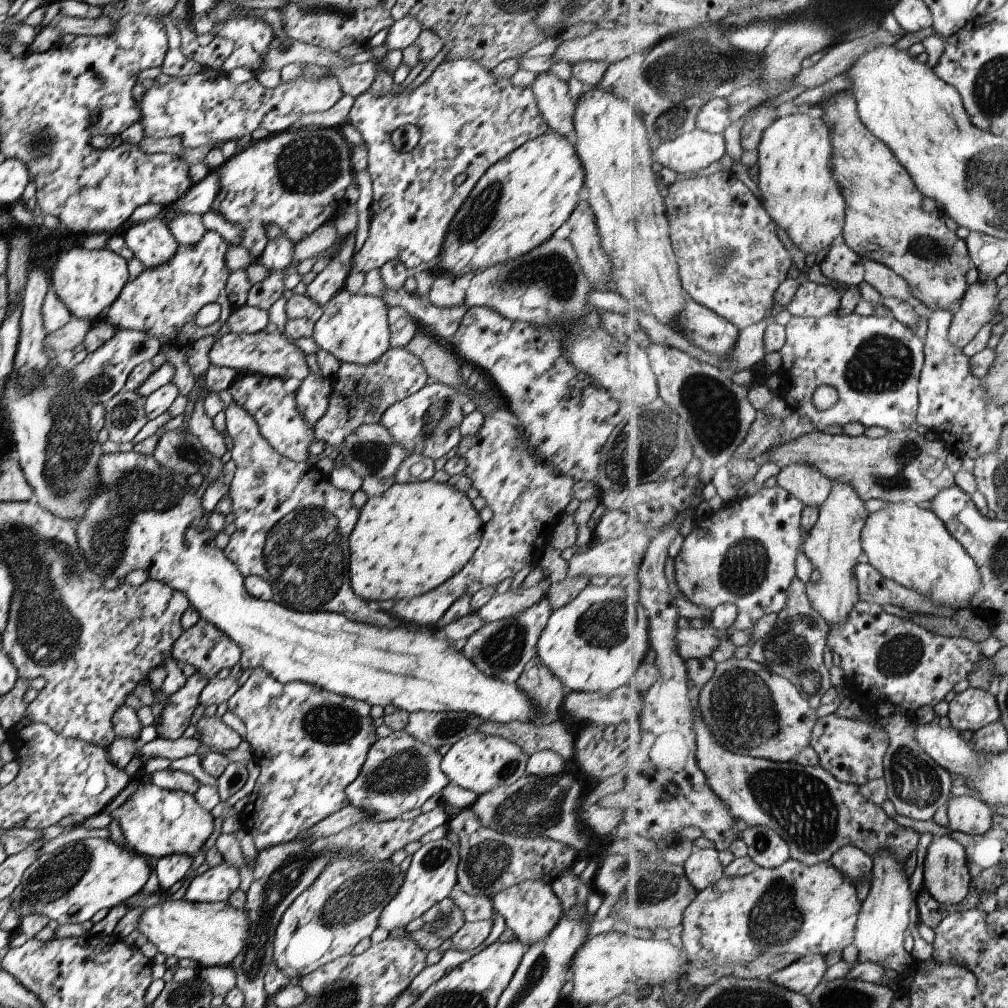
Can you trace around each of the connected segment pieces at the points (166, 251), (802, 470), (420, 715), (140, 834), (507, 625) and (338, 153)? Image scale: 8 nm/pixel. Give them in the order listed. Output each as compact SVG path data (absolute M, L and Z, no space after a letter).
M160 218L131 225L123 238L133 257L137 258L145 269L165 265L178 247L167 225Z
M805 462L781 469L777 484L802 499L807 507L818 509L826 504L834 488L834 481L827 478L820 468Z
M419 711L408 713L404 731L415 741L422 742L434 749L439 746L451 746L460 738L477 732L483 722L477 715L466 712L447 711L434 713Z
M139 782L135 792L120 807L112 811L110 816L112 819L118 820L127 848L149 859L159 860L161 857L169 855L195 856L213 830L211 814L203 810L190 794L183 791L163 790L151 782L146 786L141 786L141 782Z
M541 599L533 606L508 619L485 623L459 644L464 657L475 665L486 677L506 683L514 683L523 670L524 664L535 654L536 642L551 614L548 600Z
M298 128L253 141L248 148L229 157L215 169L219 190L210 211L220 214L225 221L241 229L240 245L254 256L252 264L259 264L258 258L265 245L265 225L277 225L286 238L293 242L311 234L318 226L337 216L344 205L345 188L354 178L350 164L351 148L338 128Z

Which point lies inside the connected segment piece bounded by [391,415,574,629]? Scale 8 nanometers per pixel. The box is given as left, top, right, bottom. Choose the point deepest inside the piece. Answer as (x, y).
(526, 498)

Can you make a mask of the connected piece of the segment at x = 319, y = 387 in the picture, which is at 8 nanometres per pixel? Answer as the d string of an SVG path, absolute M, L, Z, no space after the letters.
M311 372L301 381L299 390L295 392L294 403L308 427L314 427L325 414L331 389L332 382L329 378L323 380Z

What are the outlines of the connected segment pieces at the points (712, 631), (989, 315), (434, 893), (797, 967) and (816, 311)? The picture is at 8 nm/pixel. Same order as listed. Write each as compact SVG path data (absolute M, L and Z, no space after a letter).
M706 625L702 629L690 628L679 629L676 634L677 652L684 658L707 658L711 656L721 638L719 638L718 630L711 626Z
M994 282L990 285L975 283L968 288L960 310L952 318L949 331L952 345L958 349L965 348L987 322L994 322L993 316L999 313L997 291Z
M444 836L429 841L412 854L411 861L403 875L401 884L389 902L377 917L376 926L389 932L393 928L405 926L413 918L421 916L427 909L447 897L456 884L458 848Z
M809 955L800 957L784 969L771 973L767 979L808 996L823 981L827 967L829 966L826 963L826 957Z
M803 283L787 309L793 316L823 318L838 310L843 294L825 283Z

